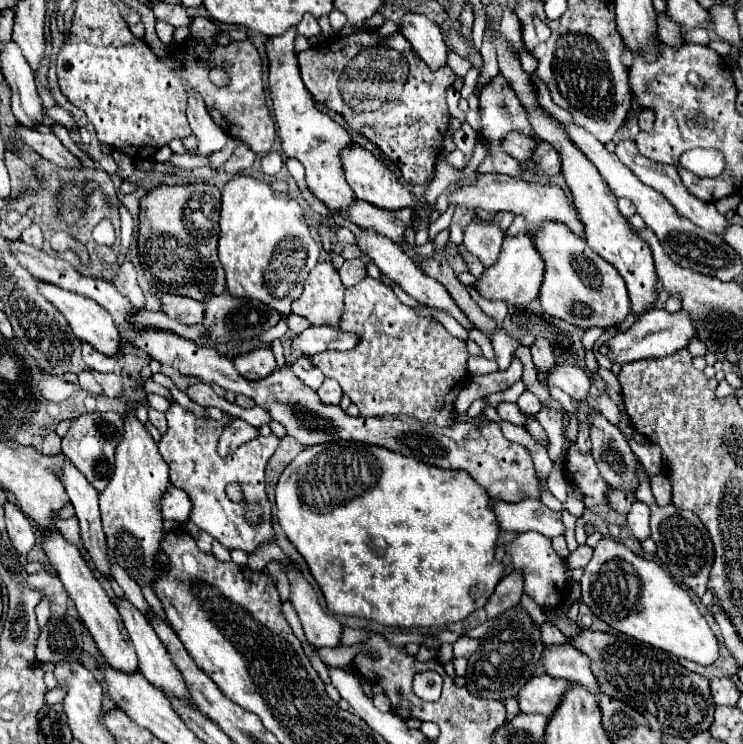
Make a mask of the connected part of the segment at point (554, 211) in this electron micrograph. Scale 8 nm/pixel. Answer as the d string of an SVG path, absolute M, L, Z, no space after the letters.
M478 175L478 181L470 187L456 189L450 193L450 203L456 205L466 205L466 207L482 207L488 213L498 213L498 211L510 211L514 215L522 215L526 219L526 231L528 235L536 235L540 223L544 221L558 221L566 225L574 235L584 237L584 225L576 213L576 207L572 201L568 201L566 193L556 187L556 185L540 185L532 181L524 181L522 177L508 177L508 175Z

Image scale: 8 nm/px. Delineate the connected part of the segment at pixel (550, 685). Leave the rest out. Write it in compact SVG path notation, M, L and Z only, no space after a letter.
M552 675L532 677L532 681L526 683L524 689L520 691L520 697L518 697L520 711L540 713L546 717L554 715L564 693L570 689L570 685L572 685L572 681L556 679Z

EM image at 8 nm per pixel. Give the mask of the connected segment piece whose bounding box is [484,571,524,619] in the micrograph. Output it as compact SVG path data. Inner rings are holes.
M512 571L510 575L502 577L500 583L496 585L496 591L492 593L492 597L484 607L488 613L488 619L494 619L496 615L500 615L500 611L514 607L520 601L522 593L524 593L524 579L520 571Z

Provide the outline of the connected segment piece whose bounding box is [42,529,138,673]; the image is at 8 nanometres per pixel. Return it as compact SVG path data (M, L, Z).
M56 529L44 533L42 547L44 547L44 551L48 555L48 561L52 563L54 571L62 579L62 583L64 583L70 599L74 601L82 623L86 625L86 629L90 631L92 639L96 641L96 645L98 645L98 649L102 653L102 657L104 657L104 661L110 667L114 667L116 671L136 673L138 671L138 659L136 659L136 651L132 651L132 643L128 643L128 631L124 631L124 621L120 619L118 609L110 601L110 597L104 591L104 587L98 583L98 579L94 577L94 573L86 565L80 549L76 545L68 543Z

